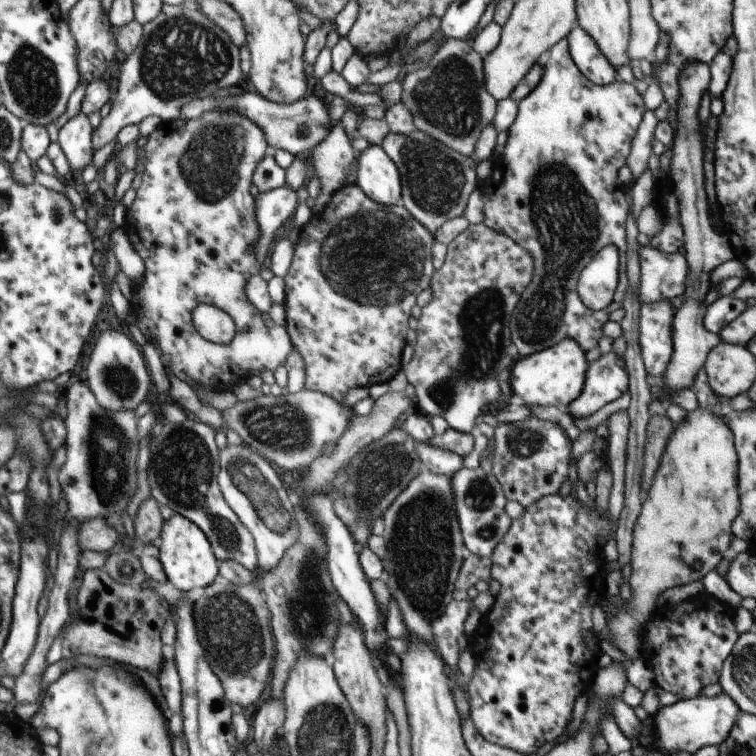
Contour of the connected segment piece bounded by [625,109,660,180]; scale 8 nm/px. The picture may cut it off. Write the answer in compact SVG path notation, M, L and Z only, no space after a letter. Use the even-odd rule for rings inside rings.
M656 109L647 110L643 113L642 124L632 140L632 150L630 158L626 160L626 166L630 168L634 180L637 180L646 169L648 169L648 160L652 155L652 146L654 144L654 131L660 122L655 114Z

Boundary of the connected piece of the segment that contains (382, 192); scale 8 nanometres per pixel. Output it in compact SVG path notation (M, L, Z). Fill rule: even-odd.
M378 145L358 155L356 186L374 202L384 206L396 205L401 199L401 180L396 164Z

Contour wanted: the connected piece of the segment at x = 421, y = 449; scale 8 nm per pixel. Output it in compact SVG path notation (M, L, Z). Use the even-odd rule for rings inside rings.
M417 441L416 452L422 460L422 464L433 473L440 476L446 476L448 480L452 480L452 476L461 468L464 468L464 457L458 454L436 448L429 442Z

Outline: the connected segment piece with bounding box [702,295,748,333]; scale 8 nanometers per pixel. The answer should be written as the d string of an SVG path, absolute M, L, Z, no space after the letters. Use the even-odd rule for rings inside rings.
M730 295L723 296L708 305L702 324L704 324L706 330L718 333L722 328L728 326L732 320L736 320L744 312L745 308L748 308L746 302L732 298Z

